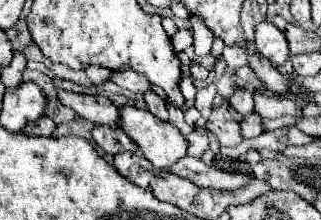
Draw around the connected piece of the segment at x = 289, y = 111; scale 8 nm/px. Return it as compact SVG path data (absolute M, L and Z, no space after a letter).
M253 93L255 99L255 111L263 117L277 119L281 115L297 115L301 117L301 111L295 107L293 99L287 97L263 97L261 93Z

